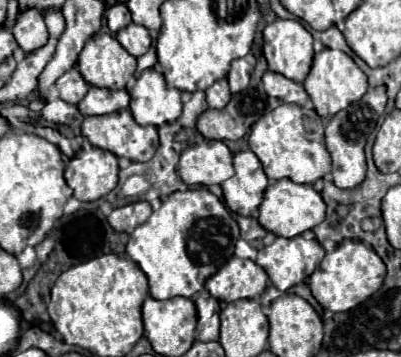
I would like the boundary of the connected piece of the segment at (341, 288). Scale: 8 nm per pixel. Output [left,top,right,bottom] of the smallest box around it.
[309,239,385,313]

